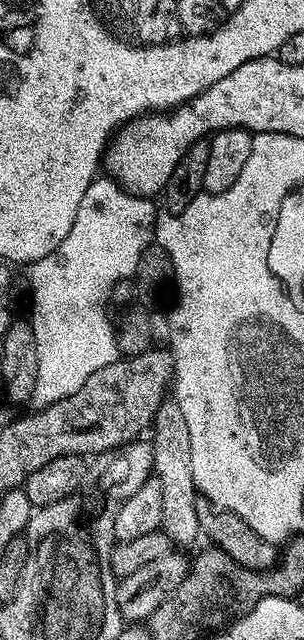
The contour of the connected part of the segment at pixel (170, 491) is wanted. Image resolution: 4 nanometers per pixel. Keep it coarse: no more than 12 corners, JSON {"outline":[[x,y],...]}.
{"outline":[[183,403],[152,427],[153,477],[171,543],[199,537]]}

